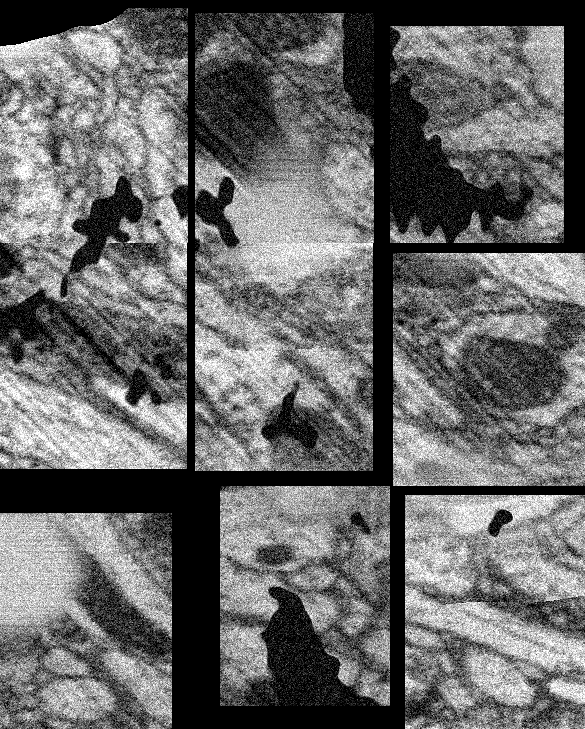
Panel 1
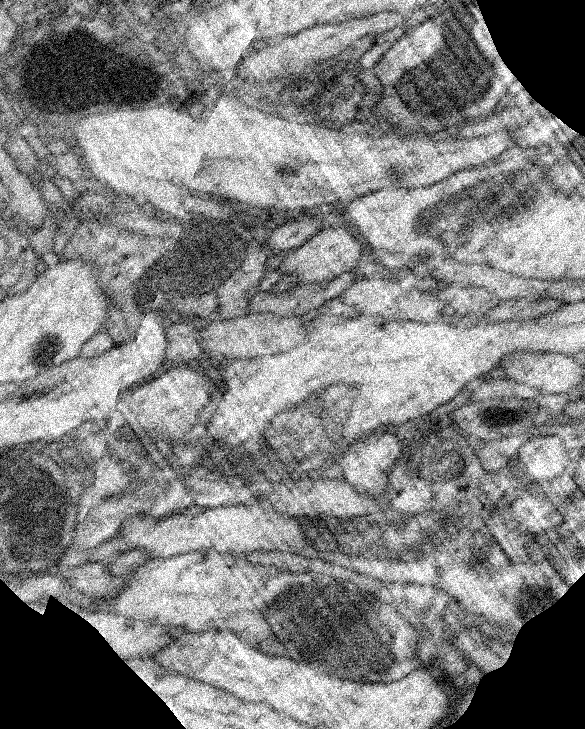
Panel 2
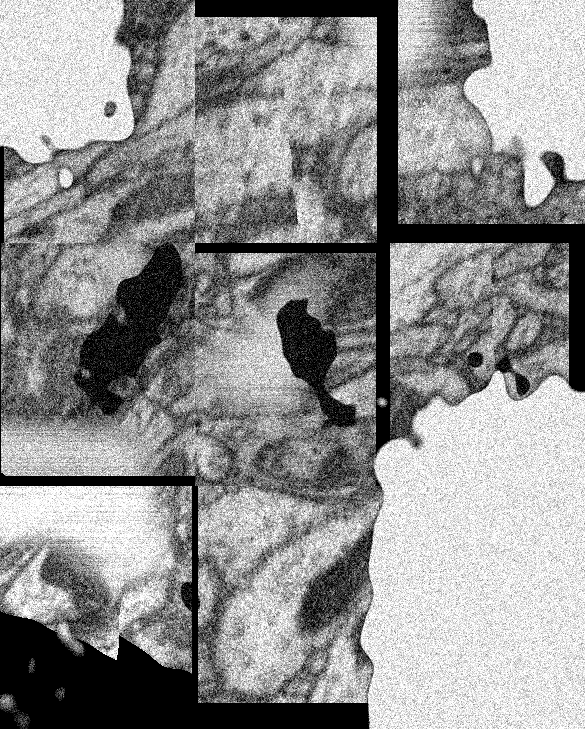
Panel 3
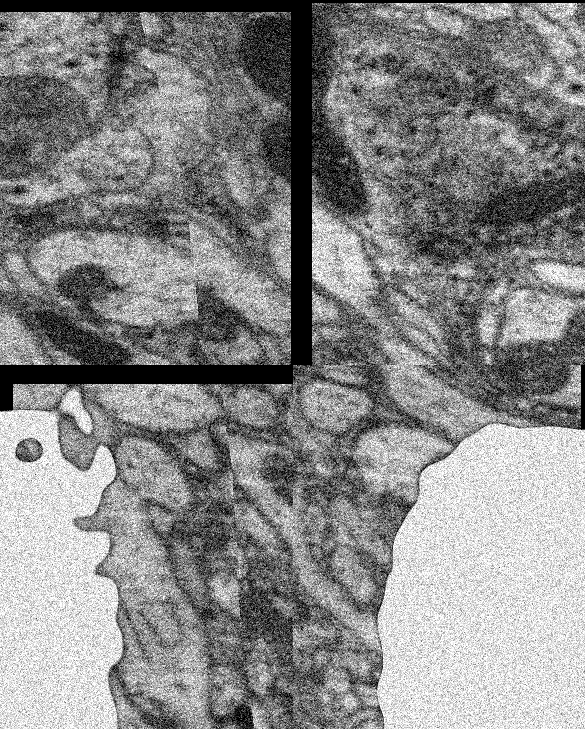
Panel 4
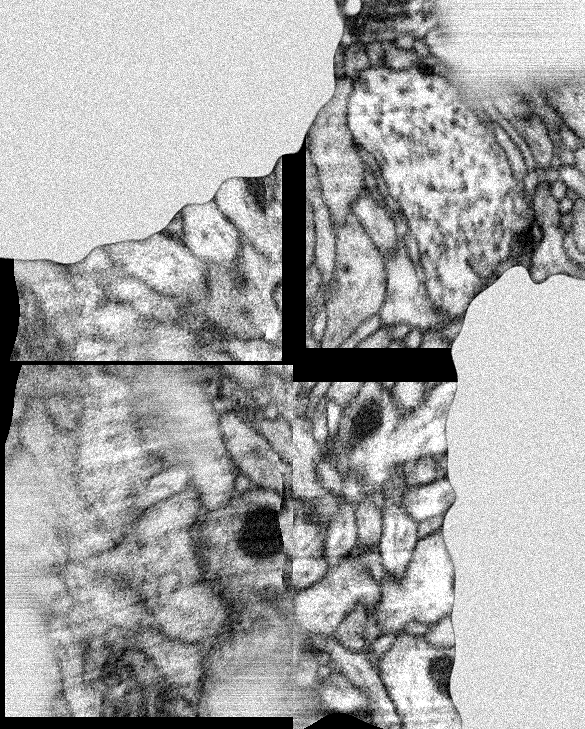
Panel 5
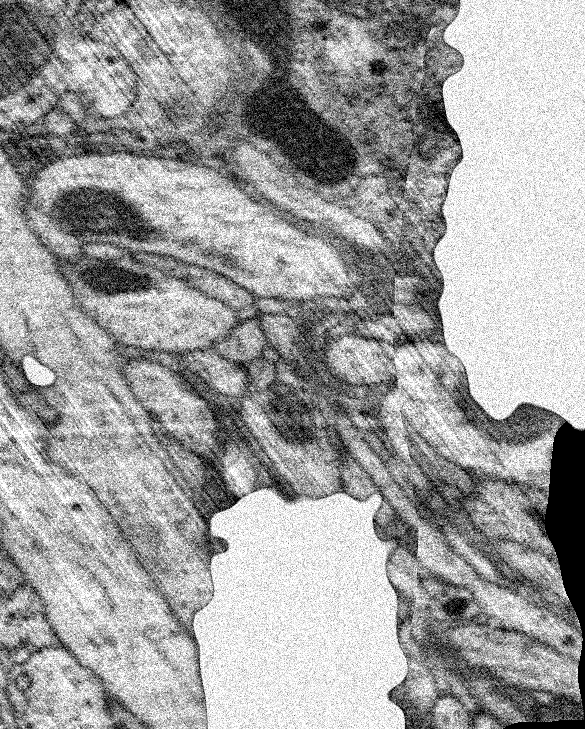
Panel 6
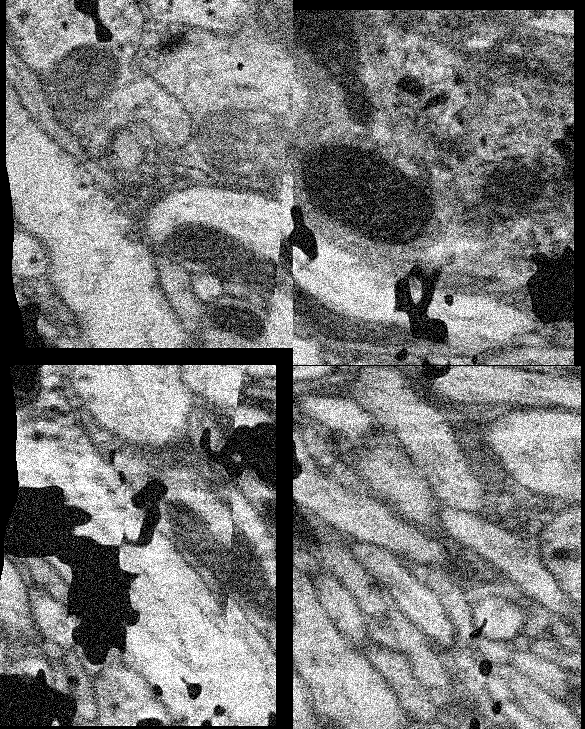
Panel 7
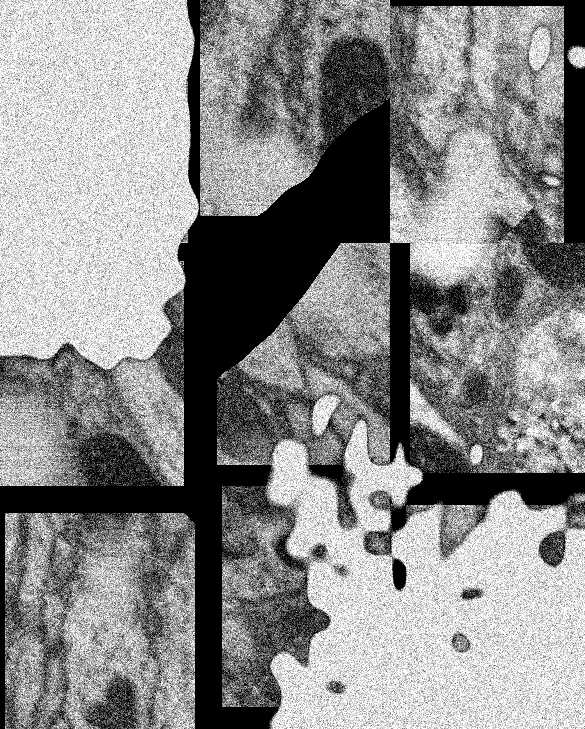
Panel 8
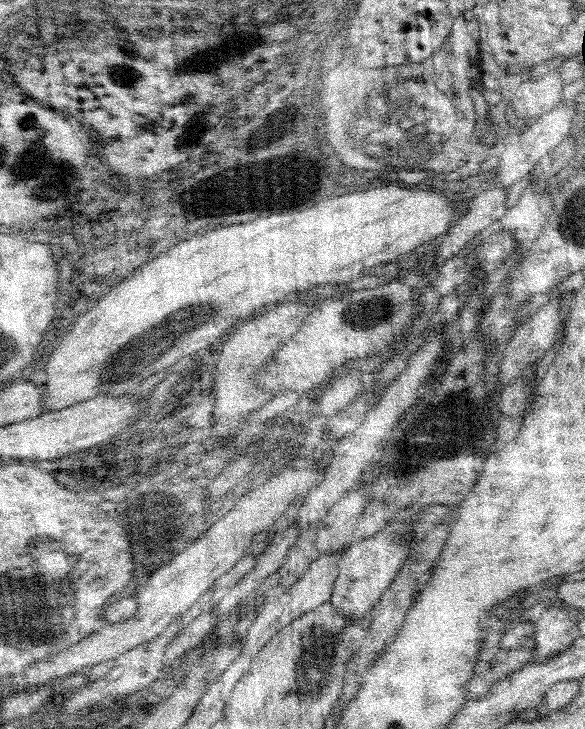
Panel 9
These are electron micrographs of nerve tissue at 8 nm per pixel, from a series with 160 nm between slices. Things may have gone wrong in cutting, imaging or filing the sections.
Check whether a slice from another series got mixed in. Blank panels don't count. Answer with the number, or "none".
5

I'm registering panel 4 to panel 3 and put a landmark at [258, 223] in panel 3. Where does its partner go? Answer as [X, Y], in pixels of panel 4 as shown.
[170, 560]

